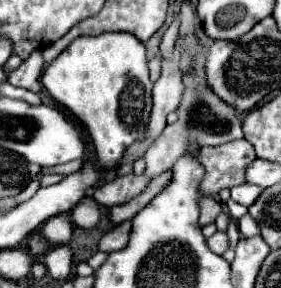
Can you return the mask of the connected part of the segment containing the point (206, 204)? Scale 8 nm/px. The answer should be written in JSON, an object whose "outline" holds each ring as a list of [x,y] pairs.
{"outline":[[[203,197],[201,199],[201,217],[199,217],[199,225],[209,225],[215,223],[217,215],[223,211],[223,205],[211,197]]]}

